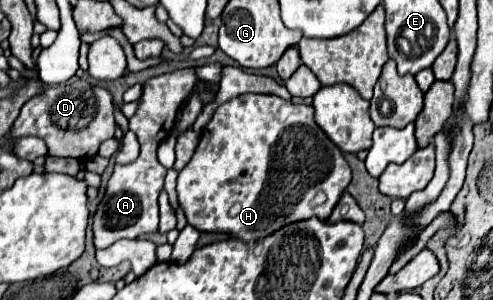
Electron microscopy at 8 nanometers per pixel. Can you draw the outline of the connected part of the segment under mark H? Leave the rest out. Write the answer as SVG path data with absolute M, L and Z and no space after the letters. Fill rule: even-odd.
M243 93L223 103L201 133L195 155L179 173L177 195L185 209L187 223L199 231L223 231L241 241L259 241L279 227L309 217L327 219L351 181L351 169L341 149L313 121L313 107L291 103L277 95ZM317 193L325 193L325 201L313 205Z

